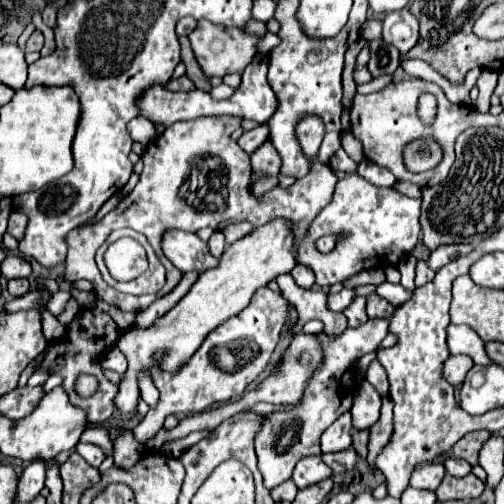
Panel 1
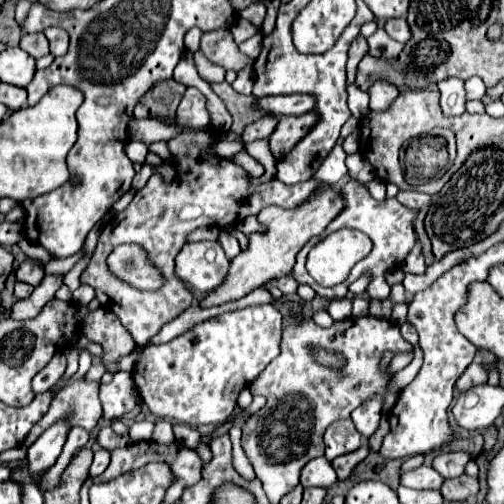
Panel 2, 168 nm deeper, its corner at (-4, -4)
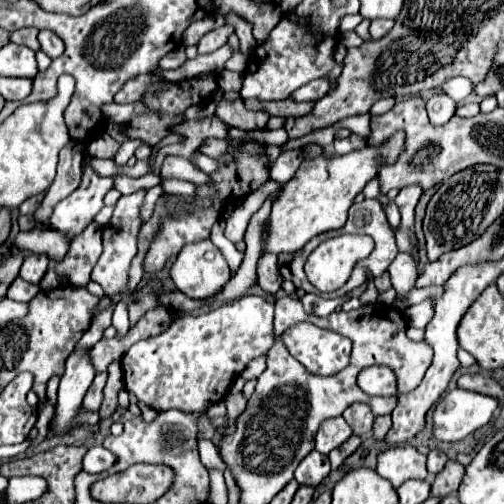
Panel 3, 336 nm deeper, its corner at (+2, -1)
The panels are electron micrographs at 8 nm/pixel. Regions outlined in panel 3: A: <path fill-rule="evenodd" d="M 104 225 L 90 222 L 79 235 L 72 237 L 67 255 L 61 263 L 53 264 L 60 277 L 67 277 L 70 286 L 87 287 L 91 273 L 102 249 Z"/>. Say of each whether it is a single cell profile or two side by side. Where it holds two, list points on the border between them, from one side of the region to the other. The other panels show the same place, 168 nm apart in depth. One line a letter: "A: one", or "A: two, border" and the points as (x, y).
A: one

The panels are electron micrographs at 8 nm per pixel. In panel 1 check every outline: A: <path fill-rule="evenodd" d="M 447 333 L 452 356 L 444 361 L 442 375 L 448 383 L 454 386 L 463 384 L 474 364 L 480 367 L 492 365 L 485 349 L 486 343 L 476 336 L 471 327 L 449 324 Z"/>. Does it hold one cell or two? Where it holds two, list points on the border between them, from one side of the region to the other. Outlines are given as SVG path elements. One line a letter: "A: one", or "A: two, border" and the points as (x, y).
A: two, border (452, 356), (455, 354), (466, 354), (474, 363)

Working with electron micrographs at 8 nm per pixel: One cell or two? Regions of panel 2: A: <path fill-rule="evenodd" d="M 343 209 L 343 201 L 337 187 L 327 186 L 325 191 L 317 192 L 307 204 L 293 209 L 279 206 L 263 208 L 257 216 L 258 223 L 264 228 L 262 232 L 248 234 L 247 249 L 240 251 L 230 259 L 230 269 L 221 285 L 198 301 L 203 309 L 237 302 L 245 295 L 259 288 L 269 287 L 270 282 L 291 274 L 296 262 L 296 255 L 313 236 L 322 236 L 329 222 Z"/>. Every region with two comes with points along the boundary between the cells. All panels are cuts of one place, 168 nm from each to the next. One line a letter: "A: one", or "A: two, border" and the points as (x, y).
A: one

